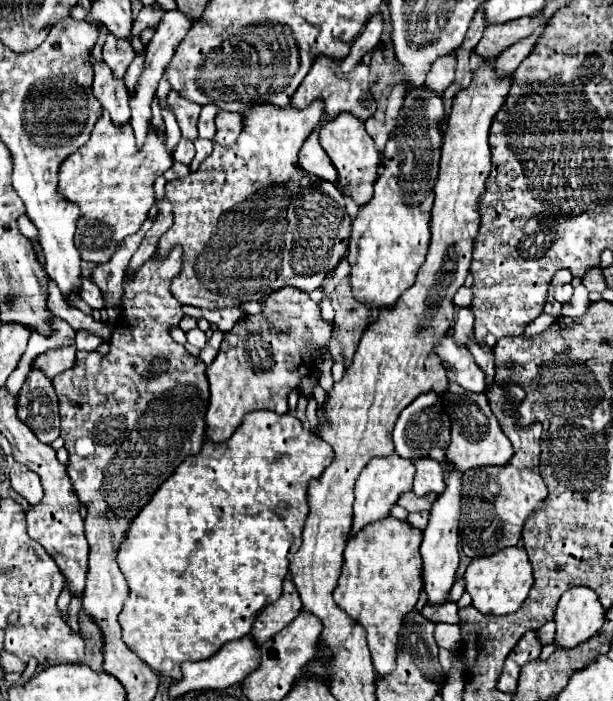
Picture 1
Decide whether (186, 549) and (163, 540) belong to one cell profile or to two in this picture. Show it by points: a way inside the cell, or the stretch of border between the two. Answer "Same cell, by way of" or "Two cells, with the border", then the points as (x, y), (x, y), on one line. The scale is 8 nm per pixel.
Same cell, by way of (167, 546)

